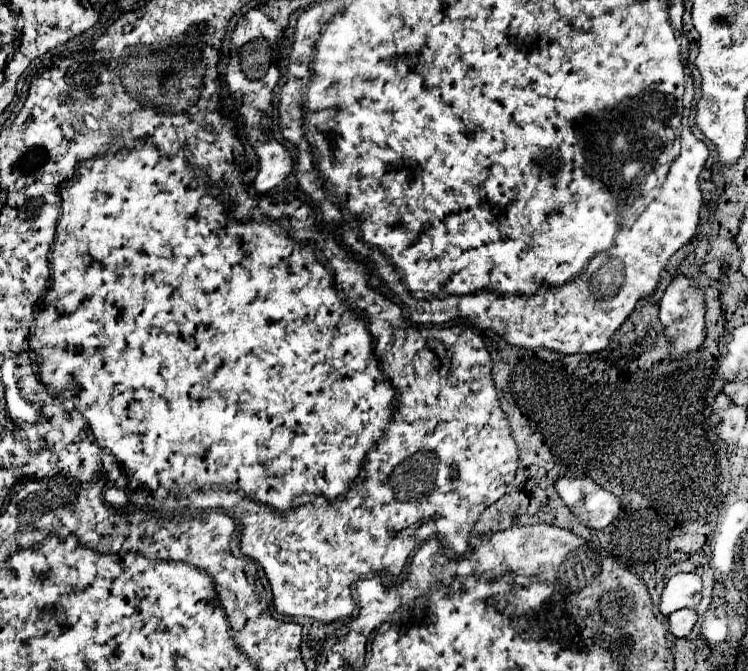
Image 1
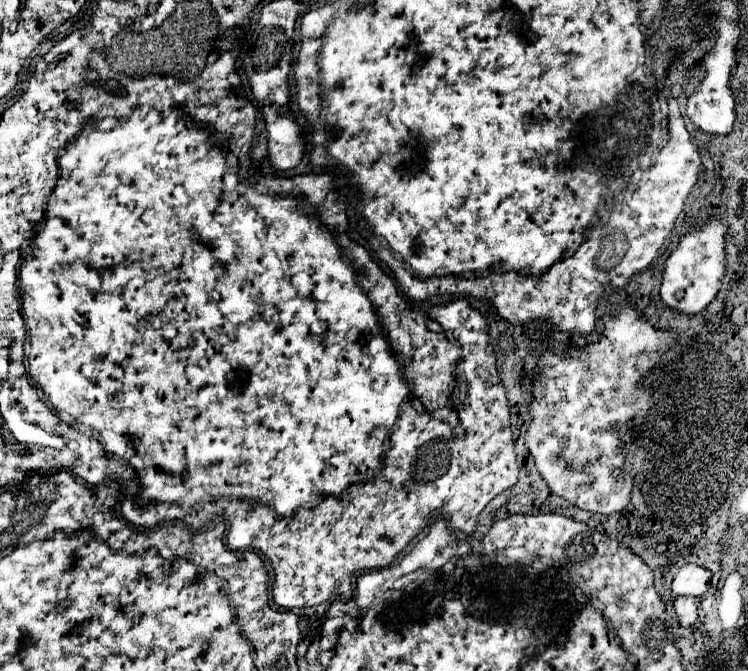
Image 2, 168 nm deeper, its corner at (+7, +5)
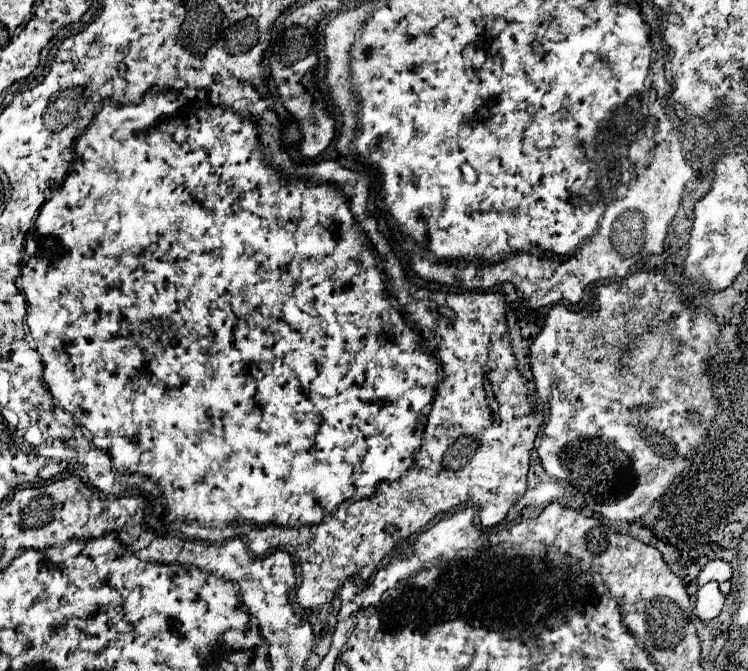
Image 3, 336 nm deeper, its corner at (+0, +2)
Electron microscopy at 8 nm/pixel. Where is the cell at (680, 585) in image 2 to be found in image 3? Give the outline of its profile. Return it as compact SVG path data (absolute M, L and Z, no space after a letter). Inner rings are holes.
M712 560L712 562L708 562L708 564L704 566L704 570L700 572L698 584L702 586L702 584L714 580L714 582L720 584L720 590L722 590L724 594L728 594L728 592L732 590L730 578L732 578L732 566L730 566L730 562L726 562L726 560Z

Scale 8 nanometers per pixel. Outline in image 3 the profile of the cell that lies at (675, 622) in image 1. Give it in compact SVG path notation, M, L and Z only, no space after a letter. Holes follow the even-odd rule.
M716 582L702 584L698 590L698 596L696 596L696 614L702 620L712 620L720 614L724 600L726 600L726 596L720 592Z

